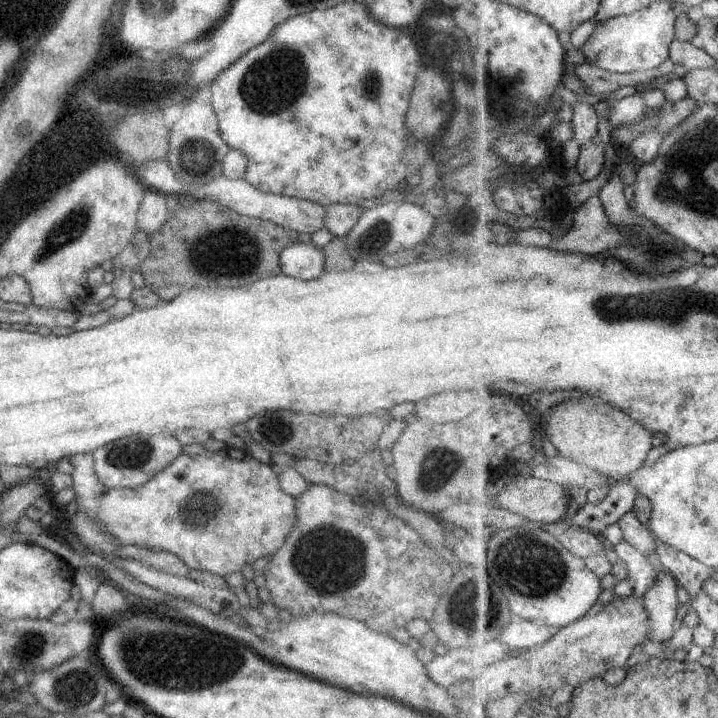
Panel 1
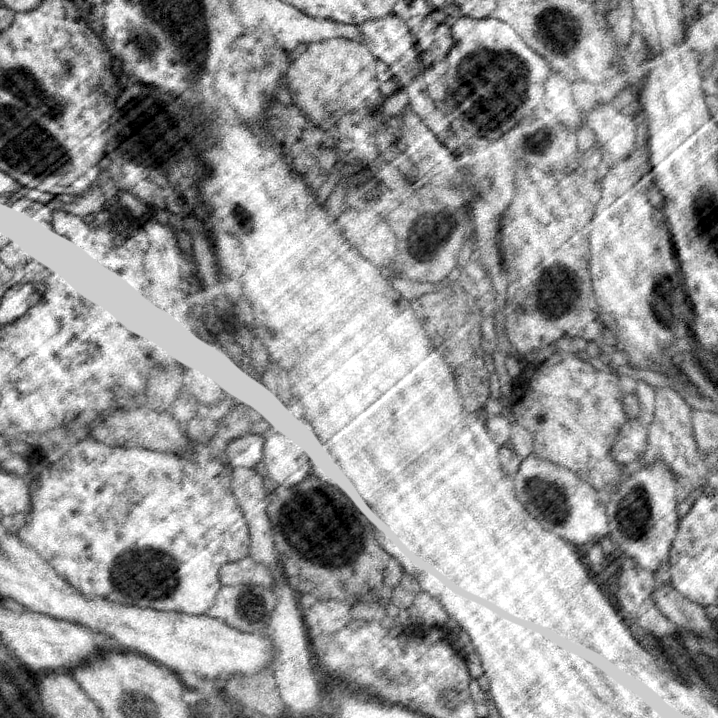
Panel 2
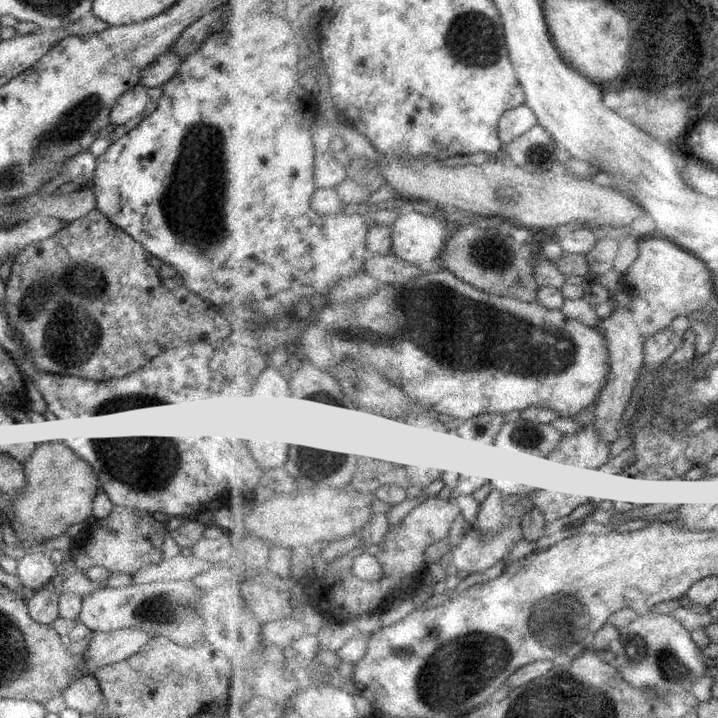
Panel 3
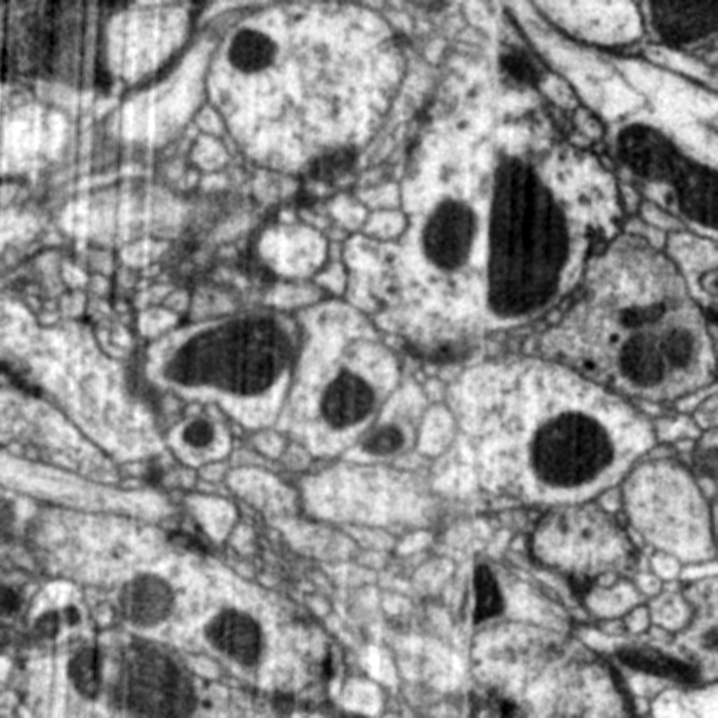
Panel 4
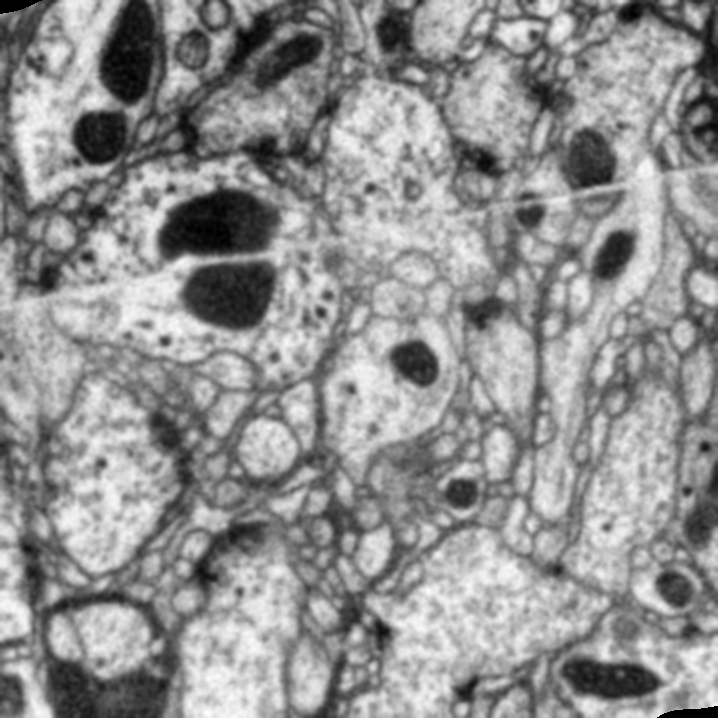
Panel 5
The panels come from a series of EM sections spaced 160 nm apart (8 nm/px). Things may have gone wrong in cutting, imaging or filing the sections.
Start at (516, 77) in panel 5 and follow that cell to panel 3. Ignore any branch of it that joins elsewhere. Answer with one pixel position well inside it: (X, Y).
(124, 541)

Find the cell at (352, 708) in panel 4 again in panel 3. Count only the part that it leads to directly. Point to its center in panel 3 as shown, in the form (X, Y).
(329, 707)

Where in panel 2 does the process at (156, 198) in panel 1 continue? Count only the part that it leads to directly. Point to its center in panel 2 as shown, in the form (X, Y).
(325, 617)

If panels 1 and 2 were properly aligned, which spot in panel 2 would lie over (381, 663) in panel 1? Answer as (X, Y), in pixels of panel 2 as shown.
(629, 194)

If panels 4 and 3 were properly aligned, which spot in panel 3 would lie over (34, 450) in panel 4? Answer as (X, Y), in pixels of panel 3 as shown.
(679, 454)

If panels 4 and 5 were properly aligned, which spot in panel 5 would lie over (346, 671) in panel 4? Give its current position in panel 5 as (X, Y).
(665, 298)

